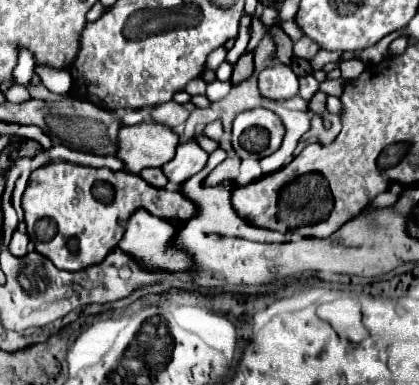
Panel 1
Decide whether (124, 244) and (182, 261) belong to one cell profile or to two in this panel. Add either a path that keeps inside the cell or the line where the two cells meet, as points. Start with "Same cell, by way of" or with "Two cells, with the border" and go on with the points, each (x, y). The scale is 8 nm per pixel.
Same cell, by way of (165, 260)

